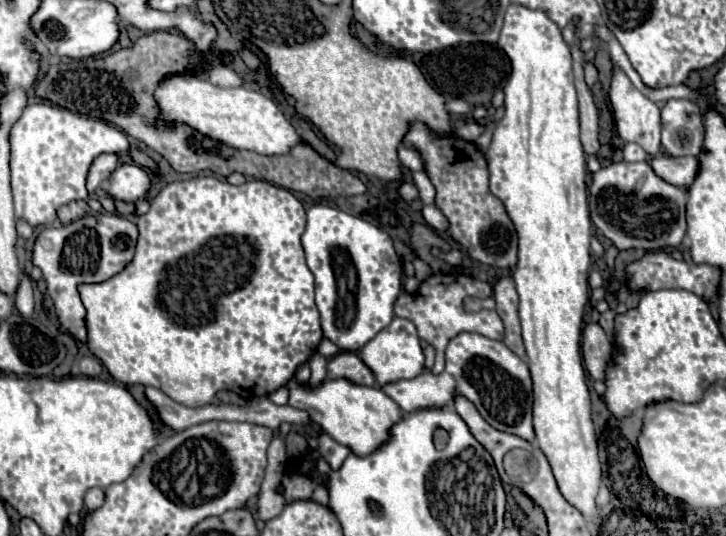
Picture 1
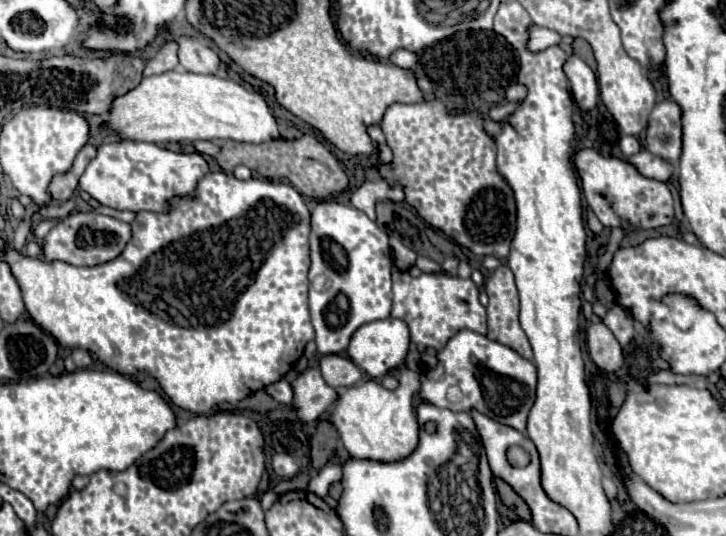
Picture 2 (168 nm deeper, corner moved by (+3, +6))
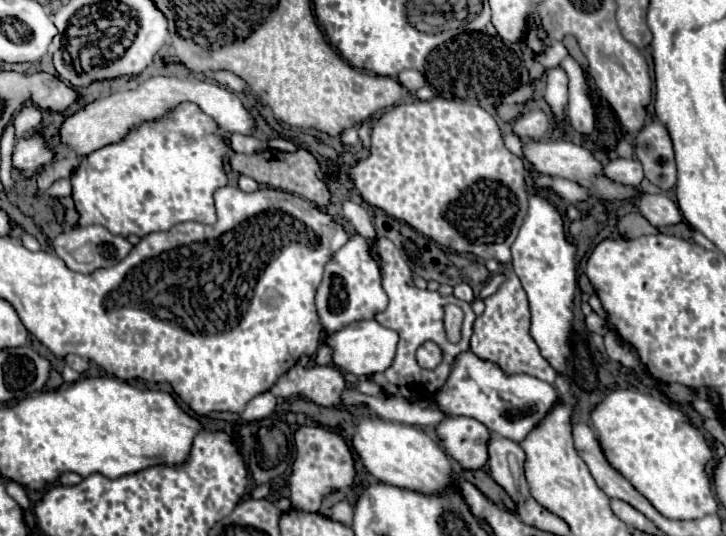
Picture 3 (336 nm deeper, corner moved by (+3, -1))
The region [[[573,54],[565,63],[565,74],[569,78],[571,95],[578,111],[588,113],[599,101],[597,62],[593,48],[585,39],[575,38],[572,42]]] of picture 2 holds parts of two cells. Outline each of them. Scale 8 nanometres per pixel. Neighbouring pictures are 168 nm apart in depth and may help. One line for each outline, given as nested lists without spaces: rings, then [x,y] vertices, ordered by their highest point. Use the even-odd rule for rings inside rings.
[[[575,38],[572,42],[572,50],[573,54],[577,55],[577,57],[583,59],[587,65],[589,65],[589,68],[596,72],[597,69],[597,62],[595,60],[594,54],[593,54],[593,48],[585,39],[583,38]]]
[[[571,54],[565,63],[565,74],[569,78],[571,95],[578,111],[588,113],[599,101],[597,73],[583,59]]]

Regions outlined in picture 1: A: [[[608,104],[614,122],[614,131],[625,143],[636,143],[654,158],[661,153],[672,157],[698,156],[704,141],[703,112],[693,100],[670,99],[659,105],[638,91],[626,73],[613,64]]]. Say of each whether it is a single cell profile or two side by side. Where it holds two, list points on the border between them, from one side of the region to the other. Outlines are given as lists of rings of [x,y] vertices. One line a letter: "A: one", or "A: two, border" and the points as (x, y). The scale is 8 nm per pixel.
A: two, border (660, 105), (660, 147), (662, 152)

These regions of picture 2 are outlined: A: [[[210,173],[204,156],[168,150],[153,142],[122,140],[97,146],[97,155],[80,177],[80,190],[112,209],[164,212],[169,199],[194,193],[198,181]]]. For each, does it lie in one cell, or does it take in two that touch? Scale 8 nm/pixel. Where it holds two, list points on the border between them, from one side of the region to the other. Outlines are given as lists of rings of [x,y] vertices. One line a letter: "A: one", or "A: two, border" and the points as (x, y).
A: one

